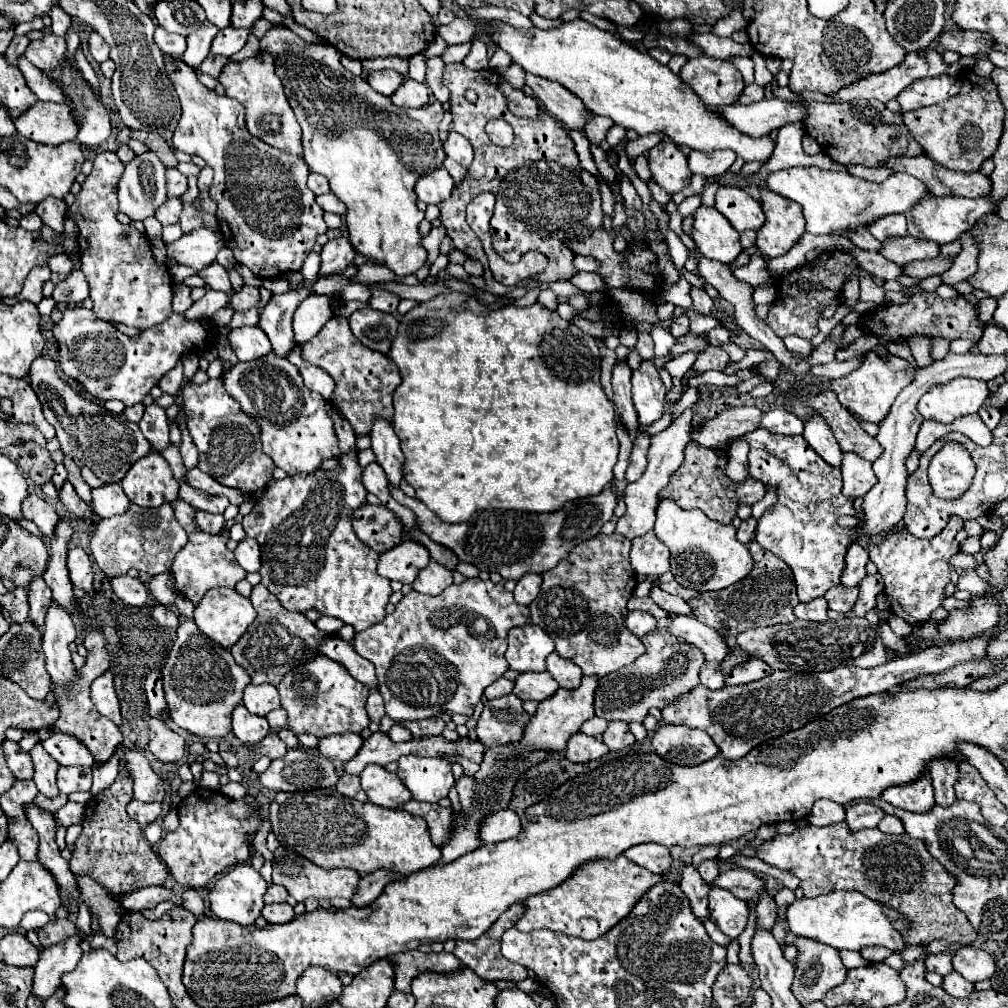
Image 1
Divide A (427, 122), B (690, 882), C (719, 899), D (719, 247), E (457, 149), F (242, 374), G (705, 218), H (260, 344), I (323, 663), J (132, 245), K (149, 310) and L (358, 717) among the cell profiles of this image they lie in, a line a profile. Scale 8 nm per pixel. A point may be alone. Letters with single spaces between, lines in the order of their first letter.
A
B
C
D G
E
F
H
I L
J K

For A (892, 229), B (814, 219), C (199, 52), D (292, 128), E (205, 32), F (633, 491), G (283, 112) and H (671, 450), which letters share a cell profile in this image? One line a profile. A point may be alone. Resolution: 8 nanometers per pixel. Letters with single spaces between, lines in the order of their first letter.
A
B
C E
D G
F H

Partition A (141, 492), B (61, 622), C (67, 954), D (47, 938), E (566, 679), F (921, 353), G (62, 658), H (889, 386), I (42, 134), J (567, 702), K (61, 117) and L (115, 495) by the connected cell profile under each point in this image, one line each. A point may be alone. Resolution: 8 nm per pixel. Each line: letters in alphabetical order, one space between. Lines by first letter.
A
B G
C
D
E
F
H
I K
J
L

